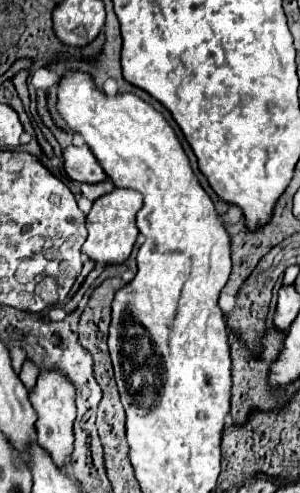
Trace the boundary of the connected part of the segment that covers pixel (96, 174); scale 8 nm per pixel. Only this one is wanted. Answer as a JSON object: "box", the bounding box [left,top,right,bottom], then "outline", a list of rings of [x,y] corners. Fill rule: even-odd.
{"box":[63,145,107,183],"outline":[[[83,145],[83,147],[67,147],[63,151],[65,157],[65,171],[73,181],[79,183],[101,183],[107,179],[105,171],[97,163],[95,155]]]}

